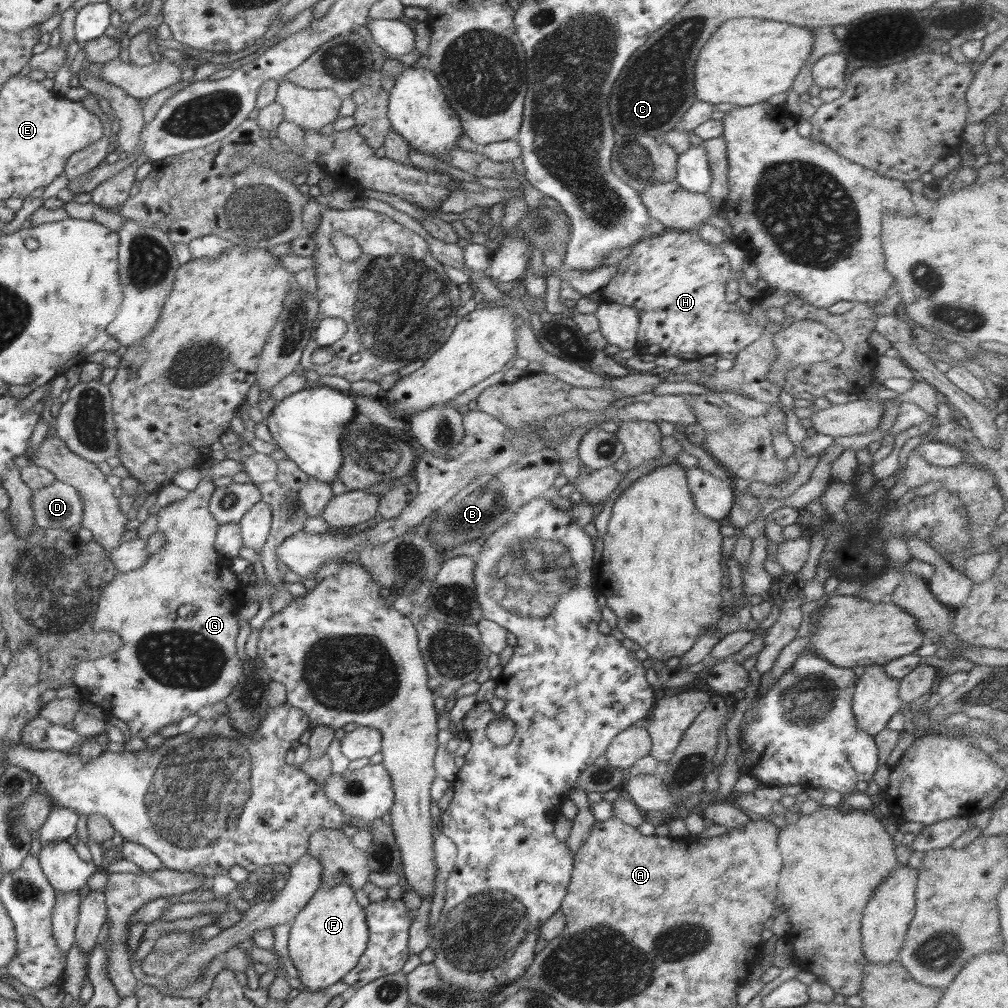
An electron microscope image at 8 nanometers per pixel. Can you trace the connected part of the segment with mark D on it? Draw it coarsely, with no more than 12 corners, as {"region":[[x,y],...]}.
{"region":[[59,480],[33,491],[35,526],[68,530],[83,519],[78,491]]}

